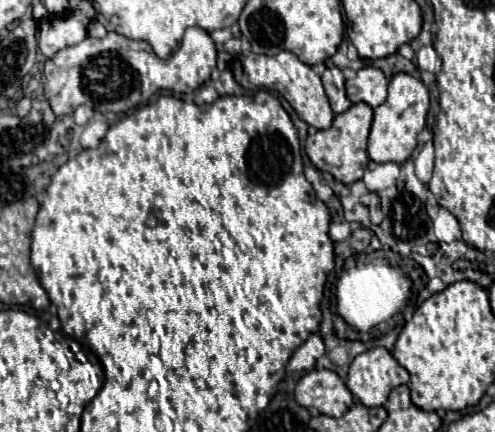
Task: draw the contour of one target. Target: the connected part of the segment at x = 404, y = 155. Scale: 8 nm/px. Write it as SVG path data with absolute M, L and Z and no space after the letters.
M396 74L390 80L386 102L374 110L374 122L368 138L368 156L374 162L408 162L416 148L416 136L425 128L429 106L429 90L422 84L422 80L410 74Z

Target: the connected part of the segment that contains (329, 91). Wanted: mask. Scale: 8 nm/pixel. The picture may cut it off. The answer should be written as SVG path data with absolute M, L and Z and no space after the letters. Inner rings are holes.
M337 67L327 68L321 80L332 110L336 114L348 110L352 102L346 98L345 78L342 71Z

